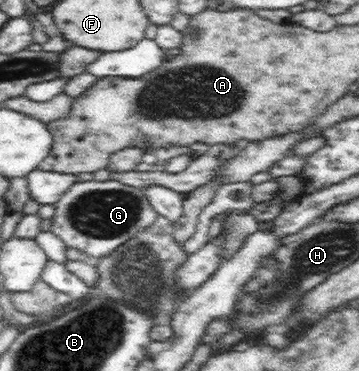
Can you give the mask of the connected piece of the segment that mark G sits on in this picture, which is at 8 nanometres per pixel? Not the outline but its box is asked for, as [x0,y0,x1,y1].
[50,179,158,262]

